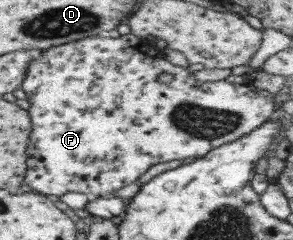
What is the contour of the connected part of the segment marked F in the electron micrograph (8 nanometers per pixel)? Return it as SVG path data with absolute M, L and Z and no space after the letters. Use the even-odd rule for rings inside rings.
M133 34L119 35L119 38L111 38L106 35L90 36L78 41L73 41L65 44L58 44L42 52L37 58L34 58L27 67L24 79L20 84L21 90L27 94L27 102L31 106L27 112L31 116L31 142L27 148L27 176L25 176L25 184L29 188L33 188L39 194L51 194L51 196L61 196L67 192L83 192L91 197L105 197L107 194L112 194L114 190L127 187L135 182L144 173L153 166L171 162L183 161L186 158L202 158L211 150L223 146L237 140L253 130L261 127L271 118L271 114L275 111L275 97L267 91L257 89L252 84L250 76L244 75L235 77L229 75L226 79L218 81L206 81L200 88L195 86L195 75L188 71L185 67L173 65L162 54L155 52L153 49L150 52L141 52L137 50L137 46L131 46ZM161 73L172 74L173 79L169 83L161 83L157 77Z

